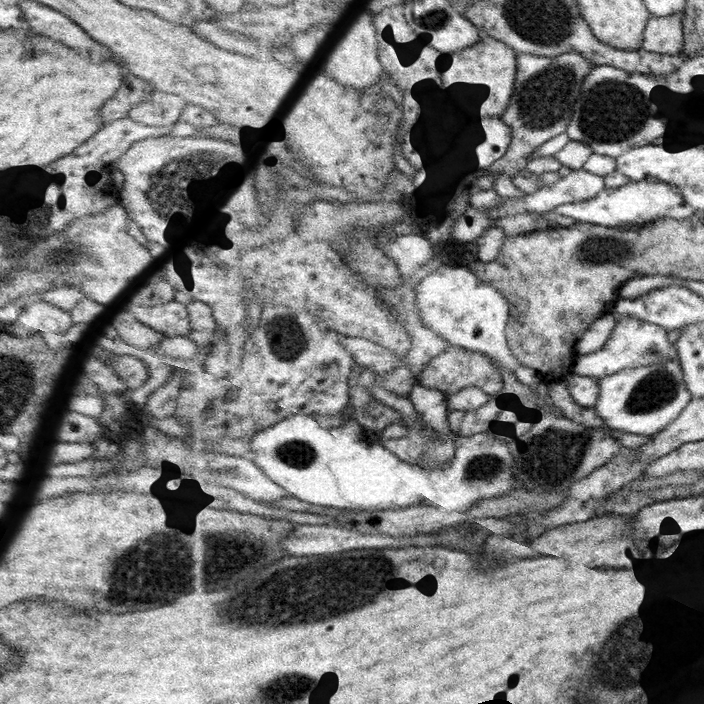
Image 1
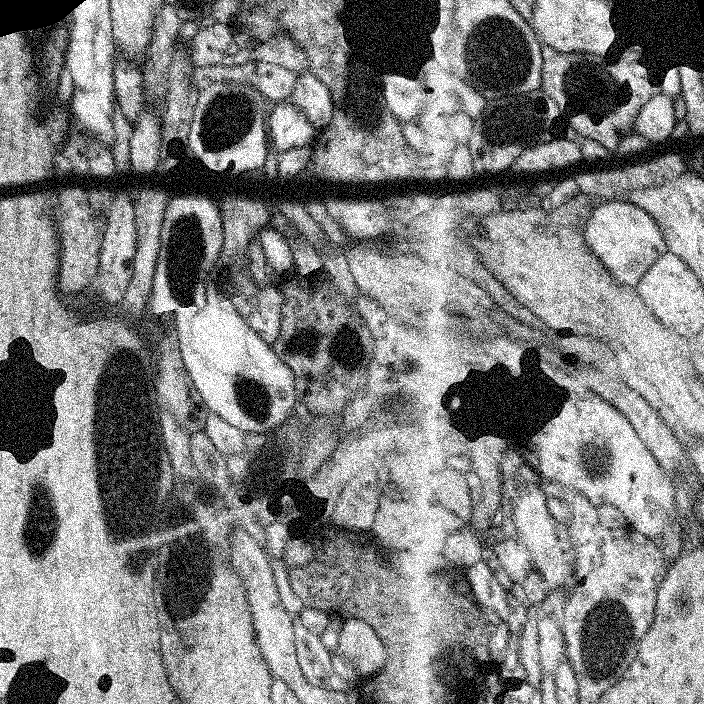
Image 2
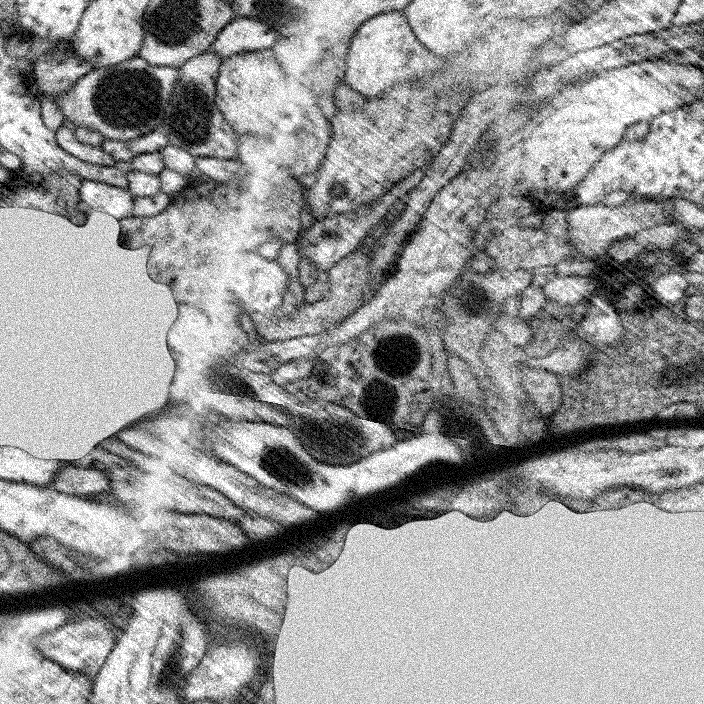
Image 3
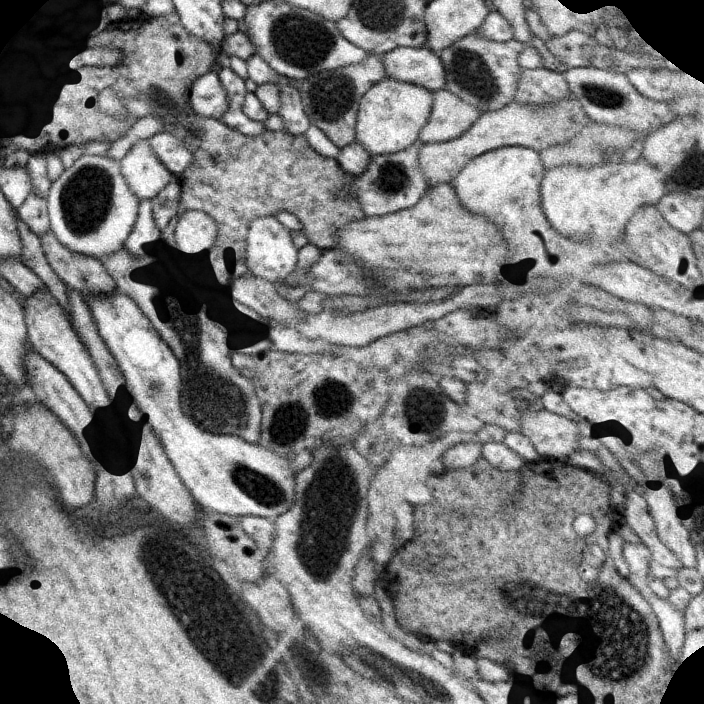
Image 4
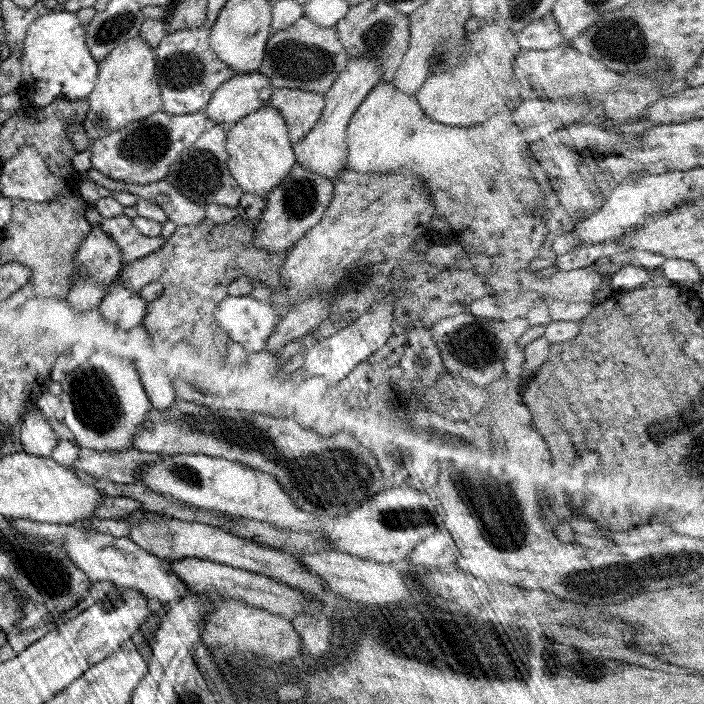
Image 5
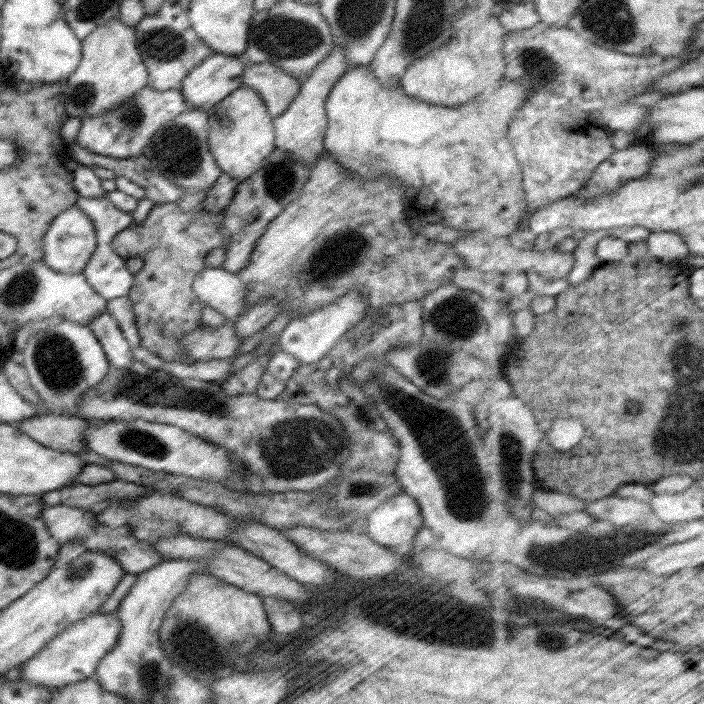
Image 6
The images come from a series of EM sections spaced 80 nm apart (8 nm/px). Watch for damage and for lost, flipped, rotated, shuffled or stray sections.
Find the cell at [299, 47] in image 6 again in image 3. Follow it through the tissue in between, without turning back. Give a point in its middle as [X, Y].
[287, 0]

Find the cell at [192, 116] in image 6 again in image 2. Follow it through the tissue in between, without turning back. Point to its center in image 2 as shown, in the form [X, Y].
[507, 125]

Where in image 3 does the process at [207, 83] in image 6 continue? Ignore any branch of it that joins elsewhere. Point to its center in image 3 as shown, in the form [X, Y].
[243, 35]

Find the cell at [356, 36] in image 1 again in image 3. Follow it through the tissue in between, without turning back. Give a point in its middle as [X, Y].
[383, 52]

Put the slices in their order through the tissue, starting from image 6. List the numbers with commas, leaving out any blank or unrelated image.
6, 5, 4, 3, 2, 1

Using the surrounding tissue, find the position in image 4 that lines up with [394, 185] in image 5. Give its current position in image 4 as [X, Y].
[467, 234]

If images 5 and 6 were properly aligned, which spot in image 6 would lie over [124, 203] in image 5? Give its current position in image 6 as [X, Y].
[106, 177]

